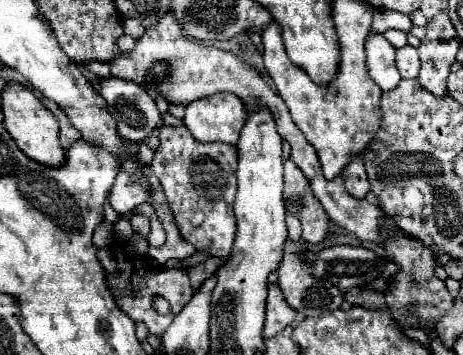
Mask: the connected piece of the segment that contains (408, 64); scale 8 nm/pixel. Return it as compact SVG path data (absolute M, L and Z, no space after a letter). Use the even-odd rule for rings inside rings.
M404 46L396 50L396 66L402 74L402 78L416 78L420 72L420 58L416 48Z

